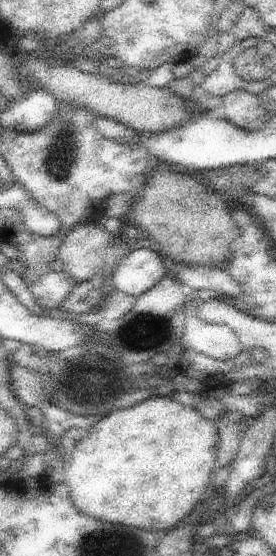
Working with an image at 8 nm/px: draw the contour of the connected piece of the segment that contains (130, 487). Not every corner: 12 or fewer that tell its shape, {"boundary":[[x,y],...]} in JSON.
{"boundary":[[170,396],[99,420],[44,477],[162,535],[208,493],[215,423]]}

